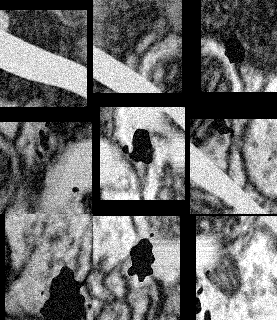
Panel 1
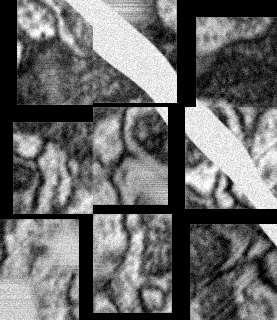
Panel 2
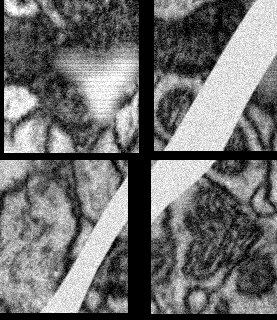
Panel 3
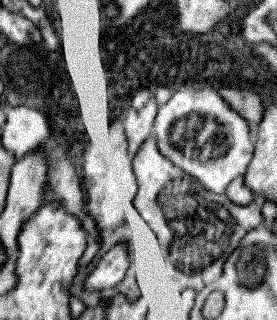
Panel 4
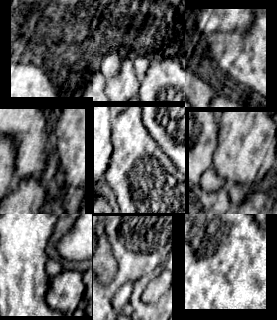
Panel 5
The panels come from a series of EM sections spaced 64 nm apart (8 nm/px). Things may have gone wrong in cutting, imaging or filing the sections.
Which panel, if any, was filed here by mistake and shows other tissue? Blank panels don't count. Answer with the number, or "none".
none

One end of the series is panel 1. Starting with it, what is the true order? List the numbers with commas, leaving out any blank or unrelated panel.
1, 2, 3, 4, 5

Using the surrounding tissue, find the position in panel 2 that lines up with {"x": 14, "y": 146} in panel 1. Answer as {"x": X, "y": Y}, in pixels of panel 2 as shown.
{"x": 35, "y": 158}

